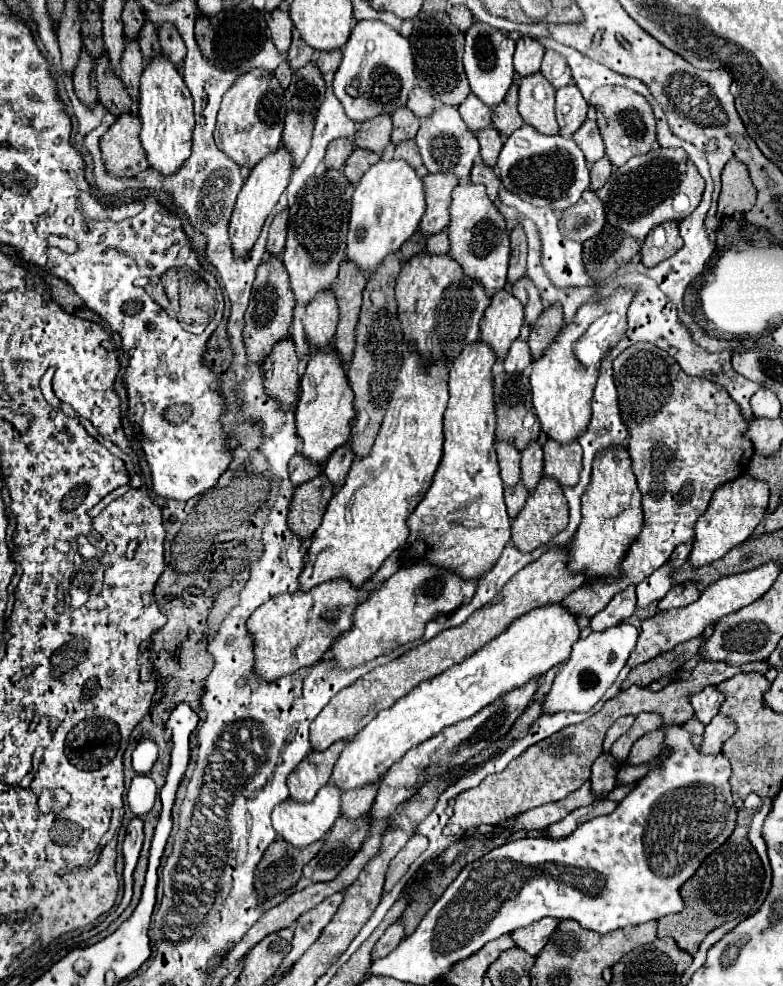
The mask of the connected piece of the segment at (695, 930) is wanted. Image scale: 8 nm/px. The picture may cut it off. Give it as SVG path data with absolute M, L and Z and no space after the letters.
M736 826L732 836L700 864L696 874L682 886L680 896L684 896L684 910L658 920L658 938L670 936L682 950L696 954L708 932L728 920L746 918L756 910L764 882L764 868L746 838L746 832L746 826Z

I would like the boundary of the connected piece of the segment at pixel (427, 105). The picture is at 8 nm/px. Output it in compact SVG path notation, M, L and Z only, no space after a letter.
M414 86L410 96L408 96L408 104L406 104L418 118L424 118L424 116L430 116L436 108L436 102L434 98L430 96L430 92Z

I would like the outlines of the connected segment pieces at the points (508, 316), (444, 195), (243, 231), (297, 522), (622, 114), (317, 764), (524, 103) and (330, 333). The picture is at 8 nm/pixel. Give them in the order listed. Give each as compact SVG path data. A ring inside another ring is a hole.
M500 290L492 296L492 302L484 312L484 318L480 322L480 338L484 338L484 342L494 348L498 360L504 360L510 344L520 334L524 322L522 310L524 306L512 292Z
M428 174L424 176L424 190L426 190L426 212L420 222L422 234L436 234L450 224L450 202L452 190L460 180L454 174Z
M282 144L278 150L264 156L250 170L250 176L238 194L238 200L236 200L236 206L232 212L232 220L230 220L230 236L232 236L232 244L236 248L236 256L244 256L244 252L248 252L248 248L252 248L252 244L260 236L260 230L264 226L266 216L272 212L280 194L286 190L286 186L290 182L292 168L294 168L292 166L292 152Z
M324 474L300 484L290 506L290 530L304 540L312 538L322 522L332 494L334 484Z
M604 86L590 96L590 104L598 112L598 126L606 144L606 156L614 166L622 166L628 158L648 152L656 142L656 118L648 100L622 86Z
M344 740L334 742L330 748L324 752L310 752L304 762L296 766L296 770L288 776L288 788L290 788L290 798L298 802L310 802L316 792L330 782L332 768L346 746Z
M542 72L530 74L520 82L518 112L526 124L534 126L542 134L558 134L558 122L554 114L554 92L554 86L542 76Z
M332 290L318 292L306 306L304 330L312 348L328 346L334 338L338 324L338 304Z

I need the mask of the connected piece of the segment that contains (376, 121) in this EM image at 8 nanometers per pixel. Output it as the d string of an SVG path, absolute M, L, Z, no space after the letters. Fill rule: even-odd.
M388 114L374 116L360 126L354 144L360 148L368 148L372 152L384 152L384 148L390 144L390 134L392 134L390 116Z

